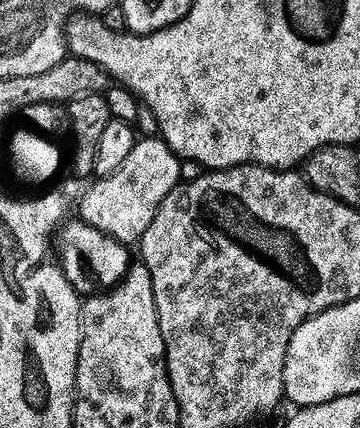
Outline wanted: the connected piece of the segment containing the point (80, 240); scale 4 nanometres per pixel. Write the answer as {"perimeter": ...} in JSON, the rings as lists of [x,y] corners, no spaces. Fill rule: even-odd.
{"perimeter":[[[78,216],[64,221],[57,231],[57,261],[65,272],[65,280],[75,286],[80,296],[96,293],[97,287],[100,291],[105,291],[116,286],[133,261],[132,255],[127,255],[127,250],[124,243],[113,236],[102,234]],[[98,282],[99,286],[95,286]]]}

